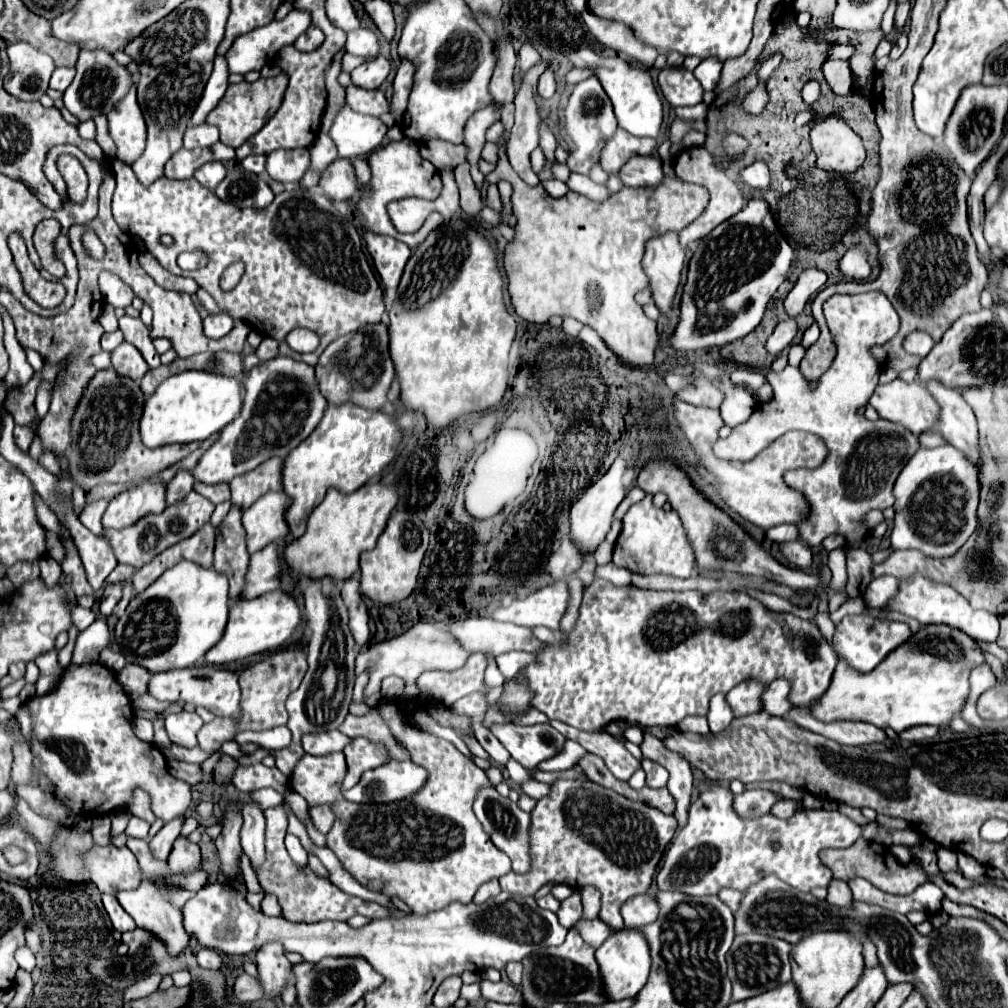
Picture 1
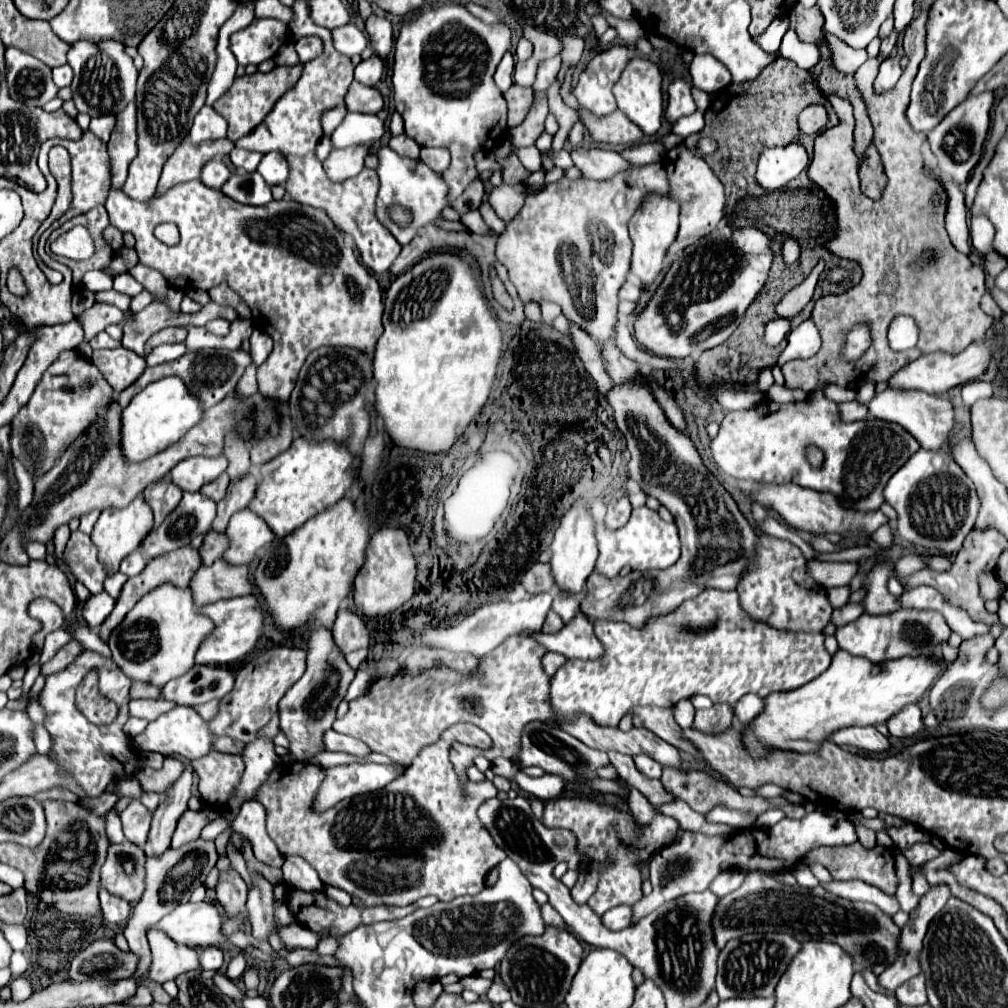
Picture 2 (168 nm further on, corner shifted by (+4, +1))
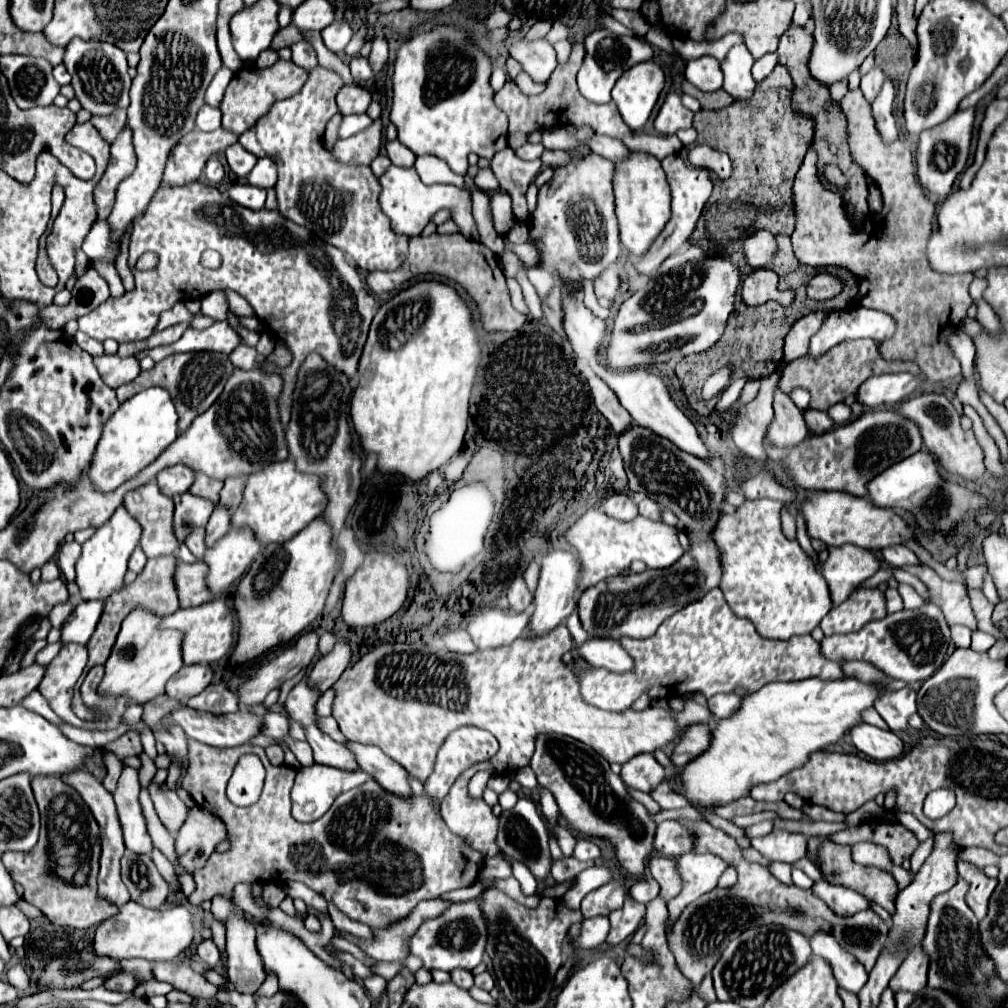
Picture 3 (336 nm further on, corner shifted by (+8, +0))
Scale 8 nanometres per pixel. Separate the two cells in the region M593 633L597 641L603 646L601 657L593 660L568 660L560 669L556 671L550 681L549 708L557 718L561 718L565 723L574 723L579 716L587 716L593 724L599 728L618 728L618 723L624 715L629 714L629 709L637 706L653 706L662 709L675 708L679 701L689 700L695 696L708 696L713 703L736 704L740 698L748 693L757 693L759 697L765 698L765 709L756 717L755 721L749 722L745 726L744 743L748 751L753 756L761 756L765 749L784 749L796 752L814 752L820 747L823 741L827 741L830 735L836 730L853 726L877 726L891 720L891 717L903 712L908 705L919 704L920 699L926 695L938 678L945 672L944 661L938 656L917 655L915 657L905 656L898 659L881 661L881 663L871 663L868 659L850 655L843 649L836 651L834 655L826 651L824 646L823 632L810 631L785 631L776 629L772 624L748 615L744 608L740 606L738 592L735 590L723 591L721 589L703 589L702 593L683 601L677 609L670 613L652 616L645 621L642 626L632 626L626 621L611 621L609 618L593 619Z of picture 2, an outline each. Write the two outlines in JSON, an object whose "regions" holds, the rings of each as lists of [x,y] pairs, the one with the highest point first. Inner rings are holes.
{"regions":[[[[703,589],[702,593],[683,601],[677,609],[670,613],[652,616],[645,621],[642,626],[632,626],[626,621],[611,621],[609,618],[593,619],[593,633],[597,641],[603,646],[601,657],[593,660],[568,660],[560,669],[556,671],[550,681],[549,708],[557,718],[561,718],[565,723],[574,723],[579,716],[587,716],[593,724],[599,725],[599,728],[618,728],[618,723],[624,715],[629,714],[629,709],[637,706],[653,706],[662,709],[675,708],[679,701],[689,700],[695,696],[708,696],[713,703],[736,704],[740,698],[747,696],[748,693],[757,693],[759,697],[765,698],[775,693],[795,692],[804,685],[811,684],[816,677],[822,675],[830,666],[831,656],[824,646],[823,632],[810,631],[785,631],[776,629],[772,624],[748,615],[744,608],[740,606],[738,592],[735,590],[723,591],[721,589]]],[[[843,649],[831,655],[830,666],[811,684],[795,692],[775,693],[765,697],[765,709],[755,721],[745,726],[744,743],[753,756],[761,756],[765,749],[784,749],[796,752],[814,752],[836,730],[853,726],[877,726],[903,712],[908,705],[919,704],[938,678],[945,672],[944,661],[938,656],[917,655],[871,663],[868,659],[850,655]]]]}

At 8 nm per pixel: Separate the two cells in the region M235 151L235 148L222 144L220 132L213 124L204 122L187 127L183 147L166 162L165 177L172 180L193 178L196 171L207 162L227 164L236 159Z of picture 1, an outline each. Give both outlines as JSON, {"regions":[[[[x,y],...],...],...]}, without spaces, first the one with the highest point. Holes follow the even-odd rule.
{"regions":[[[[204,122],[192,127],[187,127],[183,136],[183,147],[186,149],[196,149],[208,147],[220,141],[220,132],[213,124]]],[[[222,141],[208,147],[196,149],[180,148],[166,162],[165,177],[172,180],[193,178],[196,171],[207,162],[219,161],[227,164],[236,159],[235,148],[225,146]]]]}

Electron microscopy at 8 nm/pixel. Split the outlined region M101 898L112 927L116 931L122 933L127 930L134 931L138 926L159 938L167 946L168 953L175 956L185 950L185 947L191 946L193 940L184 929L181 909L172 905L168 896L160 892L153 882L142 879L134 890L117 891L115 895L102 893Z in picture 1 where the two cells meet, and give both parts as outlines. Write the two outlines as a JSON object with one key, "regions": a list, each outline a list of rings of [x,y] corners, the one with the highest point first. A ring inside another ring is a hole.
{"regions":[[[[142,879],[140,885],[134,890],[117,891],[115,897],[126,913],[130,914],[136,927],[138,926],[159,938],[167,946],[169,954],[177,956],[185,950],[185,947],[191,946],[193,940],[184,929],[181,909],[172,905],[168,896],[160,892],[153,882]]],[[[102,893],[101,898],[113,929],[123,933],[137,928],[130,914],[126,913],[126,910],[117,902],[115,895]]]]}

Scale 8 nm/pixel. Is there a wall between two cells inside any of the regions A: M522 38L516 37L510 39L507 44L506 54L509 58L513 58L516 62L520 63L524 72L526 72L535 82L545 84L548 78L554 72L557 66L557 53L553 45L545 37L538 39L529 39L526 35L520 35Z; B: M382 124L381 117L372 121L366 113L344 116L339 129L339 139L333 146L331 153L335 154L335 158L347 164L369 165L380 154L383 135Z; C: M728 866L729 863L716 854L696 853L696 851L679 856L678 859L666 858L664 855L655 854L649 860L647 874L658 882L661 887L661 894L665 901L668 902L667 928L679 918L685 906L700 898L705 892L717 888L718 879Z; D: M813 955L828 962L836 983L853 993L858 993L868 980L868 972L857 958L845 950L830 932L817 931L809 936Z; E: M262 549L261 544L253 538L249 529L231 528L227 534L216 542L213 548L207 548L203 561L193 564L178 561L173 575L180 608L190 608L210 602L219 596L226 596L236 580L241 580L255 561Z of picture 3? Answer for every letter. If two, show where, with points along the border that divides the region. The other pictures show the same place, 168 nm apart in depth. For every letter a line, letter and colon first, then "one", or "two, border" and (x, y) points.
A: one
B: two, border (373, 121), (366, 128), (351, 136), (339, 139)
C: two, border (677, 859), (676, 872), (682, 885), (668, 902)
D: one
E: two, border (203, 560), (207, 567), (205, 585), (217, 596)

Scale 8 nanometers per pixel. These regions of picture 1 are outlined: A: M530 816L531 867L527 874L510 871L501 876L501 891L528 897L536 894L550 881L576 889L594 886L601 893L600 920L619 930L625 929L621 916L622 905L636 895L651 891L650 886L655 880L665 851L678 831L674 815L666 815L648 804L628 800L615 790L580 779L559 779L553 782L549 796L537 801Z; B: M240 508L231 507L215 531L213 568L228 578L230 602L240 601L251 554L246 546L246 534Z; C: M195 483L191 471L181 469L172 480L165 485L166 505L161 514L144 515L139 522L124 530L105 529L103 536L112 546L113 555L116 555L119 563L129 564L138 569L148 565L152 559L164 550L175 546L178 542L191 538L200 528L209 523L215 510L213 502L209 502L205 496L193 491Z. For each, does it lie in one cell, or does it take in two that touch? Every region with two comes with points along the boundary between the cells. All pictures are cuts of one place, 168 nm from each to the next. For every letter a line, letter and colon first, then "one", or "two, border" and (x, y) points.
A: one
B: one
C: two, border (193, 491), (190, 491), (179, 501), (175, 501), (167, 506)

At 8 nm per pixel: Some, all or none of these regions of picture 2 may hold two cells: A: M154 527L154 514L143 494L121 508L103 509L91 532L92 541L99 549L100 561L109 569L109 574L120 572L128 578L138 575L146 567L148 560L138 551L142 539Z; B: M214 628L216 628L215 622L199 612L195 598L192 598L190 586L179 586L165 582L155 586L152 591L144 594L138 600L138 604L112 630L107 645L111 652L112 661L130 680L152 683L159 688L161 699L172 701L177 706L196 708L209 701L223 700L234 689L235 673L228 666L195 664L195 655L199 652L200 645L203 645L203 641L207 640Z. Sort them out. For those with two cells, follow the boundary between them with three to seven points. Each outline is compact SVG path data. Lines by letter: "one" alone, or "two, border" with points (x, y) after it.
A: two, border (136, 550), (130, 552), (119, 563), (119, 571)
B: two, border (194, 663), (182, 675), (172, 677), (159, 688)

